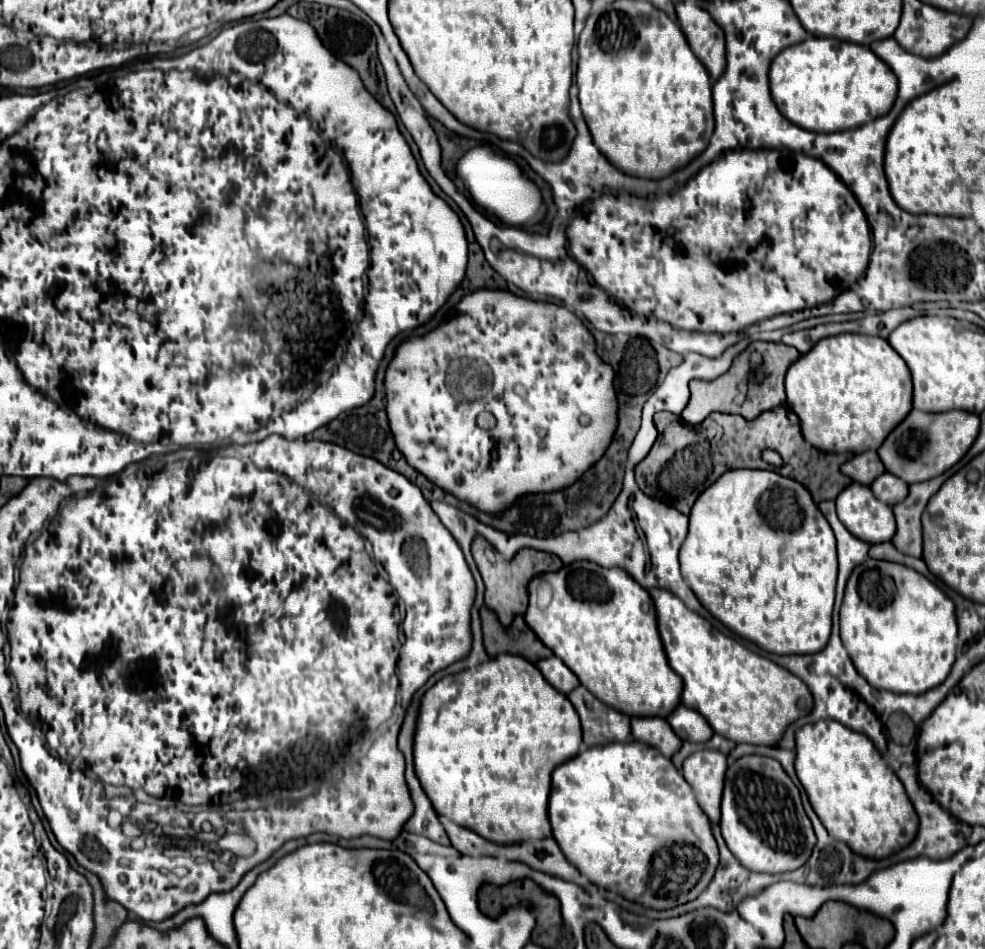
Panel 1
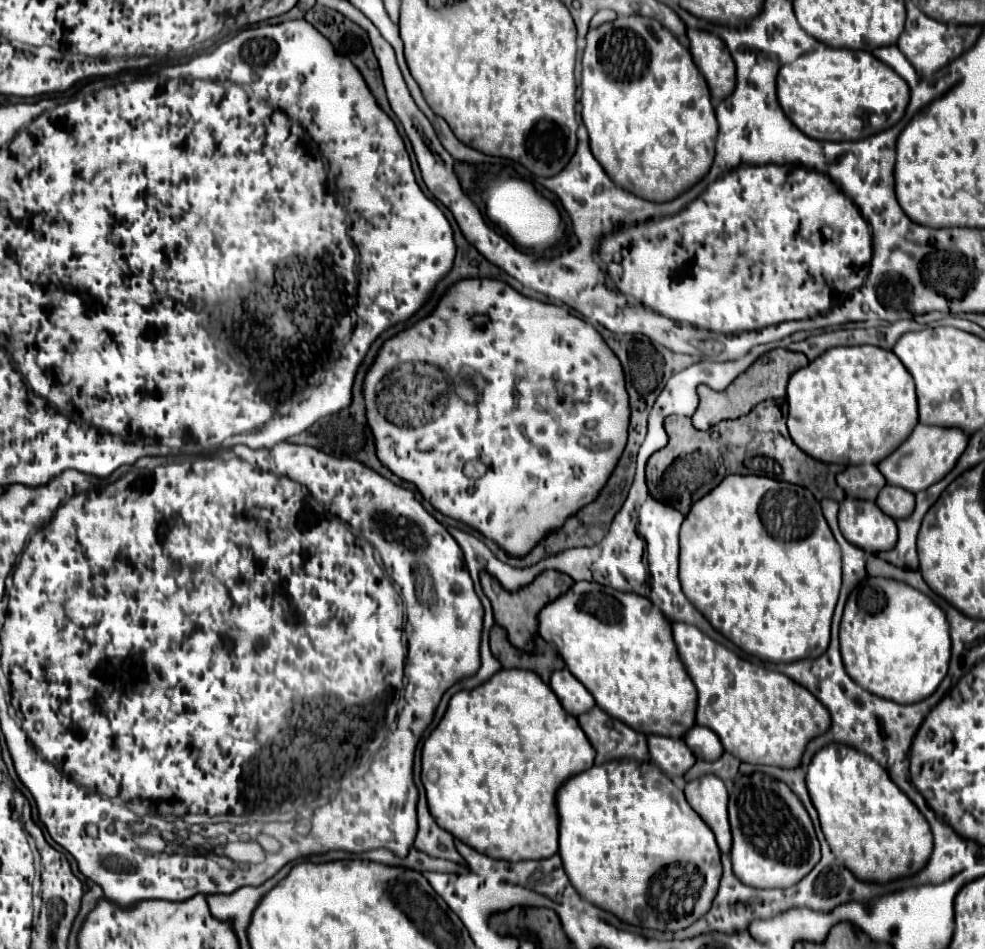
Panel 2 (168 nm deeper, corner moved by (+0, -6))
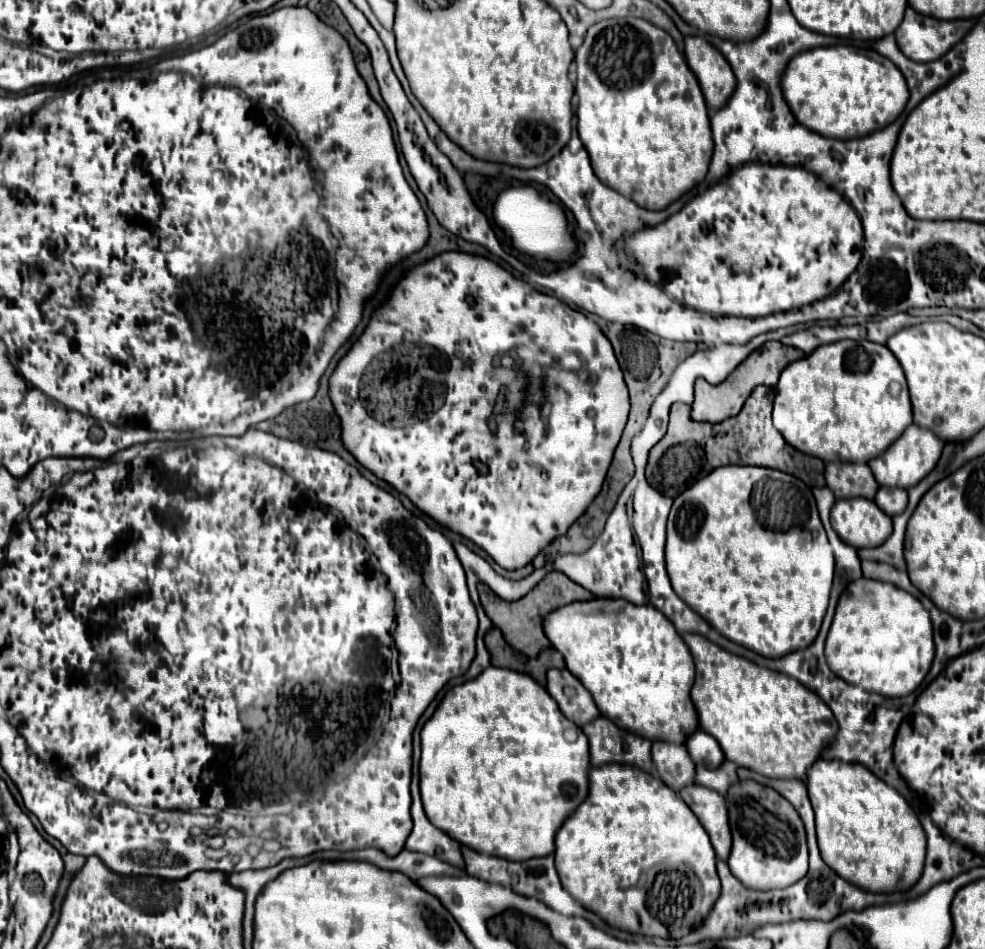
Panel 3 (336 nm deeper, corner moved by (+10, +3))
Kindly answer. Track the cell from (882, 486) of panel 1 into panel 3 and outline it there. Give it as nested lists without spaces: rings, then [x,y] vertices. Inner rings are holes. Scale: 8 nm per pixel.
[[[881,486],[875,494],[875,504],[889,516],[897,516],[907,508],[907,490]]]

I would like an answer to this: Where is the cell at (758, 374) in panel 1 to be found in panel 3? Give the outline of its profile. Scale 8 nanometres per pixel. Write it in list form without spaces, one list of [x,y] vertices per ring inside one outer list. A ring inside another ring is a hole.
[[[765,342],[765,346],[761,346],[759,350],[755,350],[751,356],[747,356],[745,362],[741,362],[735,372],[729,374],[729,378],[717,386],[711,386],[707,380],[699,378],[695,382],[695,402],[693,402],[693,412],[691,412],[691,418],[693,420],[701,420],[701,422],[723,422],[731,416],[737,416],[747,400],[747,396],[751,394],[751,390],[759,384],[765,384],[765,386],[775,386],[777,380],[779,380],[779,374],[781,370],[803,358],[805,354],[797,348],[791,348],[791,346],[785,346],[781,342]]]

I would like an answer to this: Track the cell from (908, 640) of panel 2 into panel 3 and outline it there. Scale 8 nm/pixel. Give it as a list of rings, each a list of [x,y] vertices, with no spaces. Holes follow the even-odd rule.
[[[859,578],[843,590],[827,634],[825,658],[835,676],[887,698],[911,694],[927,676],[935,656],[929,612],[917,598],[887,582]]]

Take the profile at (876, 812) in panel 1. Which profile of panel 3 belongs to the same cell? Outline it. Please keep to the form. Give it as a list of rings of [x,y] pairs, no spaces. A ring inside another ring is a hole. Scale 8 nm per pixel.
[[[819,760],[809,768],[807,790],[815,810],[817,842],[823,862],[865,892],[909,890],[923,874],[925,832],[917,814],[897,790],[865,766]]]

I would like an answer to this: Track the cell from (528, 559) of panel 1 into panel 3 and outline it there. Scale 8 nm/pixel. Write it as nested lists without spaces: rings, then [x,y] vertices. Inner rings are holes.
[[[551,572],[547,574],[539,586],[535,586],[525,598],[521,598],[519,602],[503,602],[495,592],[491,592],[485,584],[479,584],[479,598],[481,598],[481,604],[485,608],[485,614],[491,618],[493,626],[499,628],[503,632],[503,638],[515,648],[519,650],[521,654],[529,656],[529,658],[535,658],[539,656],[541,650],[549,648],[551,642],[547,640],[545,632],[543,632],[543,618],[565,606],[565,604],[571,604],[571,602],[579,602],[579,600],[591,600],[595,598],[591,592],[587,592],[585,588],[581,588],[579,584],[571,582],[565,574],[561,572]]]

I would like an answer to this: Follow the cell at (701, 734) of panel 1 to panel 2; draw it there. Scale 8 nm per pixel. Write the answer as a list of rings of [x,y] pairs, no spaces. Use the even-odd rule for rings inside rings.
[[[695,725],[691,727],[683,741],[687,743],[687,747],[693,751],[695,757],[699,759],[705,759],[705,761],[715,761],[721,753],[723,753],[723,745],[719,741],[719,737],[707,729],[707,727],[701,727],[701,725]]]

